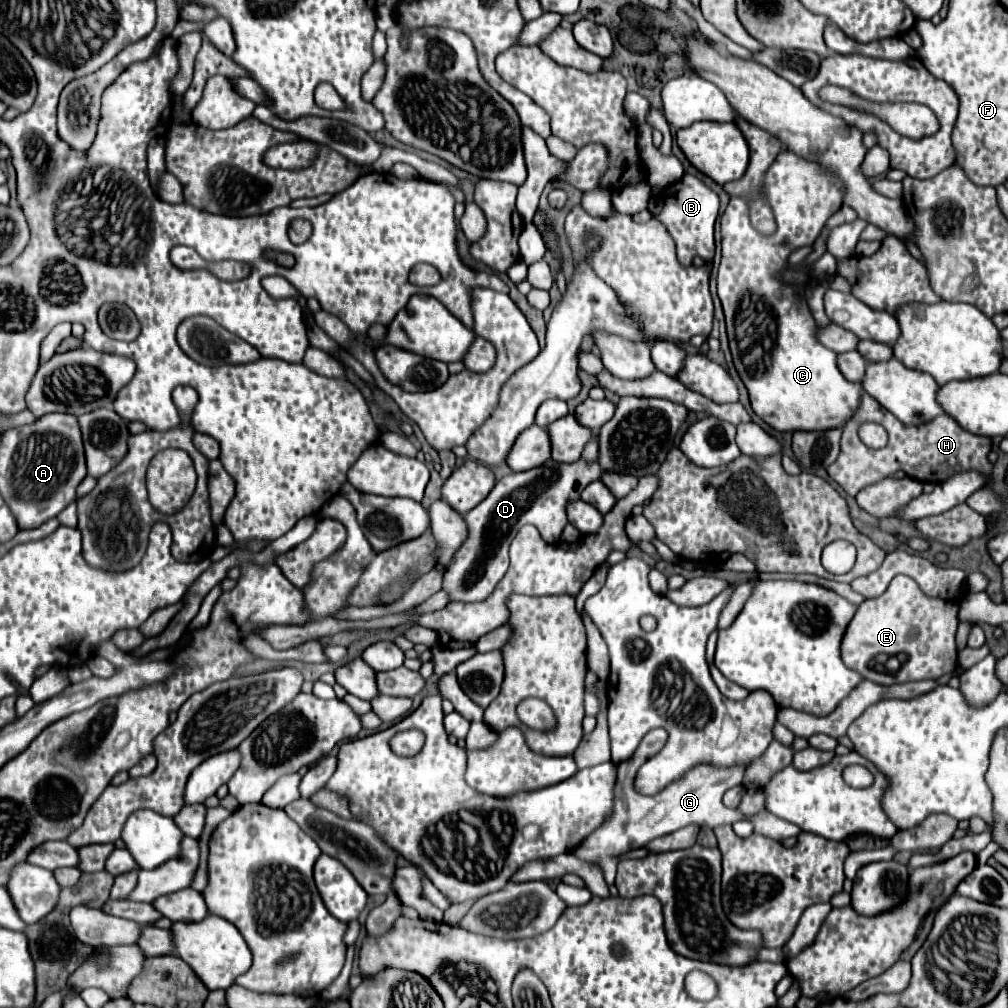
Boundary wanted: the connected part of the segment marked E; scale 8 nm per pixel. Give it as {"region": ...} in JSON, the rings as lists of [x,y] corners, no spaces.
{"region":[[[898,575],[880,597],[866,599],[858,605],[842,637],[842,661],[878,685],[938,679],[956,671],[956,627],[958,603],[928,597],[914,579]]]}

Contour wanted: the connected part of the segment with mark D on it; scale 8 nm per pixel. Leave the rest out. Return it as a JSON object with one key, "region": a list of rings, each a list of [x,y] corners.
{"region":[[[550,459],[546,465],[522,471],[522,473],[510,473],[504,479],[500,479],[494,489],[490,491],[490,495],[476,505],[472,511],[466,513],[466,523],[468,523],[468,539],[466,543],[460,547],[458,555],[454,557],[452,565],[446,569],[444,573],[444,589],[448,591],[452,601],[482,601],[486,599],[486,595],[490,595],[490,591],[494,591],[496,583],[502,579],[502,575],[508,569],[508,547],[510,541],[516,537],[518,529],[526,523],[534,525],[540,533],[542,539],[548,543],[556,543],[558,537],[562,535],[562,527],[568,523],[566,519],[566,503],[568,501],[576,501],[580,499],[580,493],[584,491],[584,487],[596,479],[600,479],[602,469],[598,465],[598,461],[588,463],[584,459],[578,459],[574,463],[556,463],[554,459]]]}

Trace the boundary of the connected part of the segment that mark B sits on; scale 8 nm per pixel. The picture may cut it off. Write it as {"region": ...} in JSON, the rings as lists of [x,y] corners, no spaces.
{"region":[[[684,175],[680,181],[676,181],[674,185],[666,187],[662,191],[662,205],[664,207],[660,209],[660,213],[654,215],[654,219],[658,219],[666,227],[670,237],[674,239],[678,261],[684,267],[692,265],[694,257],[712,261],[712,257],[714,257],[714,223],[718,217],[718,195],[710,187],[706,187],[698,177]]]}

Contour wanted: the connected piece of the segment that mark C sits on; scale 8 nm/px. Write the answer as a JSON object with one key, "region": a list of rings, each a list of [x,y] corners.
{"region":[[[782,151],[766,173],[764,189],[776,213],[778,229],[774,235],[770,237],[762,235],[750,225],[748,203],[742,197],[730,199],[724,211],[726,217],[722,215],[720,221],[722,251],[718,269],[718,297],[722,301],[726,315],[734,367],[748,389],[752,411],[758,417],[762,417],[764,423],[768,423],[772,429],[784,433],[784,431],[828,431],[844,427],[856,415],[864,389],[858,383],[846,381],[844,375],[838,371],[836,353],[818,343],[816,321],[810,315],[802,289],[780,283],[778,279],[774,279],[774,275],[780,269],[788,267],[786,259],[794,249],[802,245],[812,245],[816,241],[826,221],[842,207],[846,187],[834,173],[822,169],[816,161]]]}

